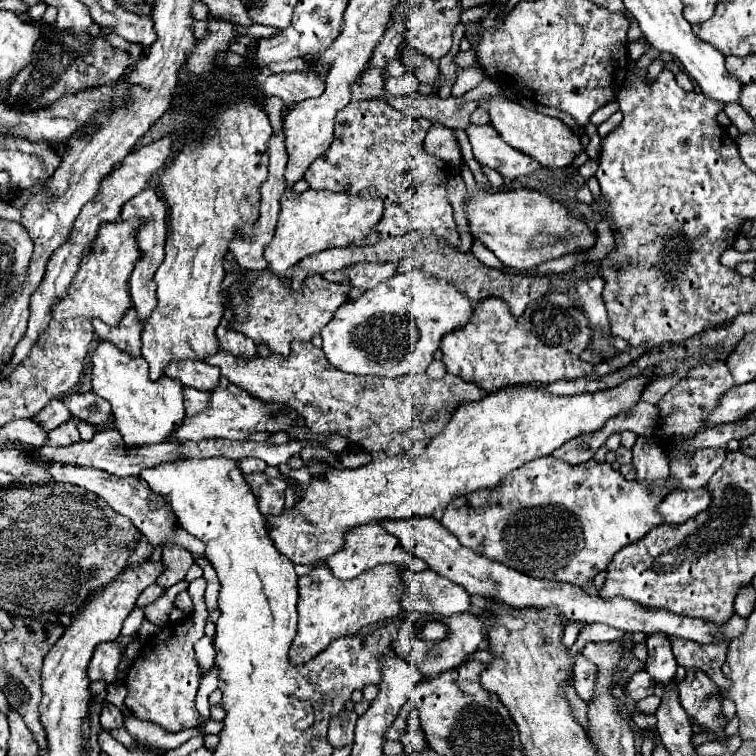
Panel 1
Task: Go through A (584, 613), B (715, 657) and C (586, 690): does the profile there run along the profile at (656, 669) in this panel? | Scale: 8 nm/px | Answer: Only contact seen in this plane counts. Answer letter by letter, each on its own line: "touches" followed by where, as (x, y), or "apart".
A: touches (659, 632)
B: touches (672, 651)
C: apart

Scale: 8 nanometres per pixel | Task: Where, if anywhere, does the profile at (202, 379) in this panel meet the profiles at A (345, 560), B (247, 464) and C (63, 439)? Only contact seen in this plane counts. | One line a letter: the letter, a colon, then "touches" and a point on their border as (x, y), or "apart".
A: apart
B: apart
C: apart

